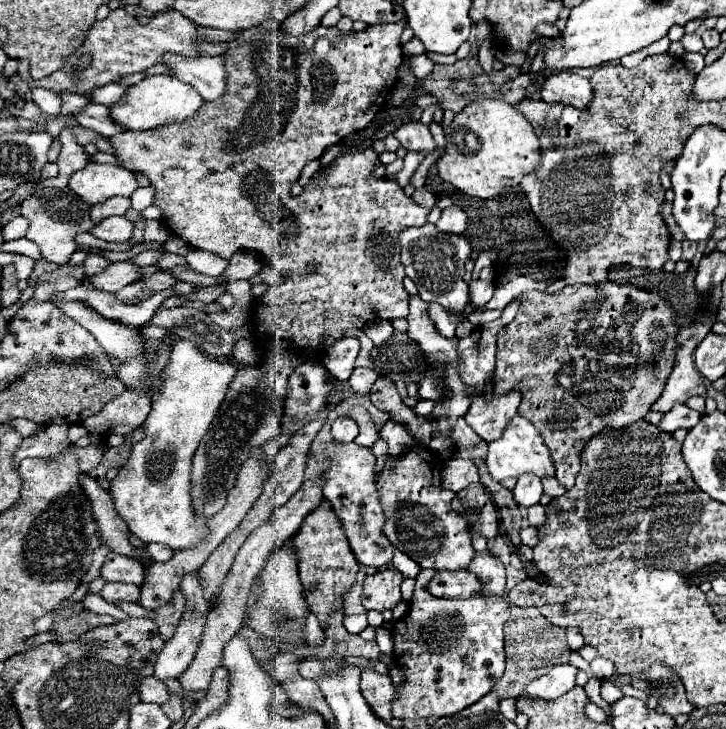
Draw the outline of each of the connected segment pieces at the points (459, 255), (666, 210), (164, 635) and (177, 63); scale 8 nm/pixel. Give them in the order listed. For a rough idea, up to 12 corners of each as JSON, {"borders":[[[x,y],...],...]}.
{"borders":[[[435,224],[399,236],[407,276],[425,302],[467,306],[473,246]],[[671,202],[663,204],[663,216],[673,240],[685,240],[673,218]],[[175,592],[170,603],[155,610],[161,638],[169,641],[185,611],[185,596]],[[223,56],[171,58],[173,76],[205,102],[227,90]]]}

